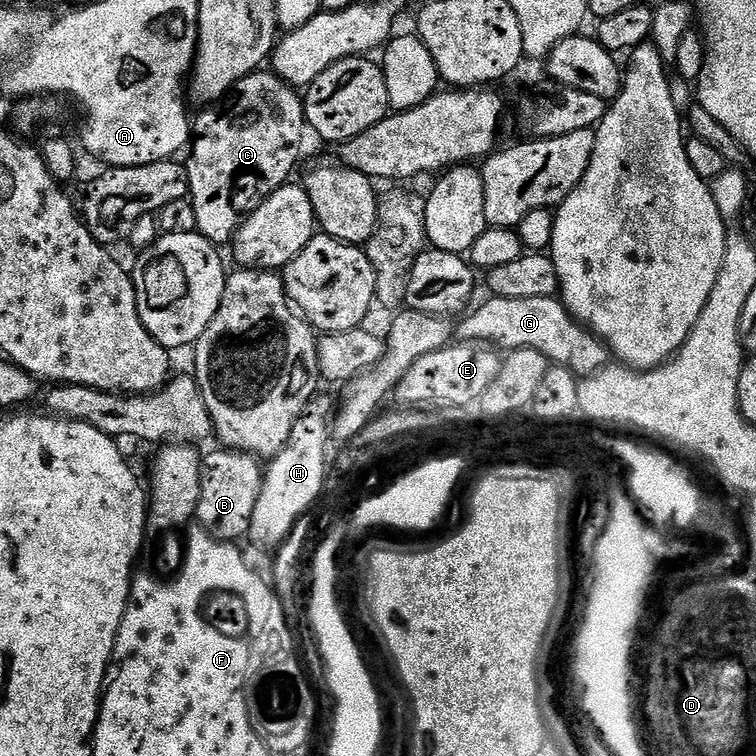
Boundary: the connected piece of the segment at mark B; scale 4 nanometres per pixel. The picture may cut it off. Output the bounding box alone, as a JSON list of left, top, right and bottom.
[195,450,264,542]

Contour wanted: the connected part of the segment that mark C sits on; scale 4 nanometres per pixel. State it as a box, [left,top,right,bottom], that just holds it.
[186,70,306,246]

